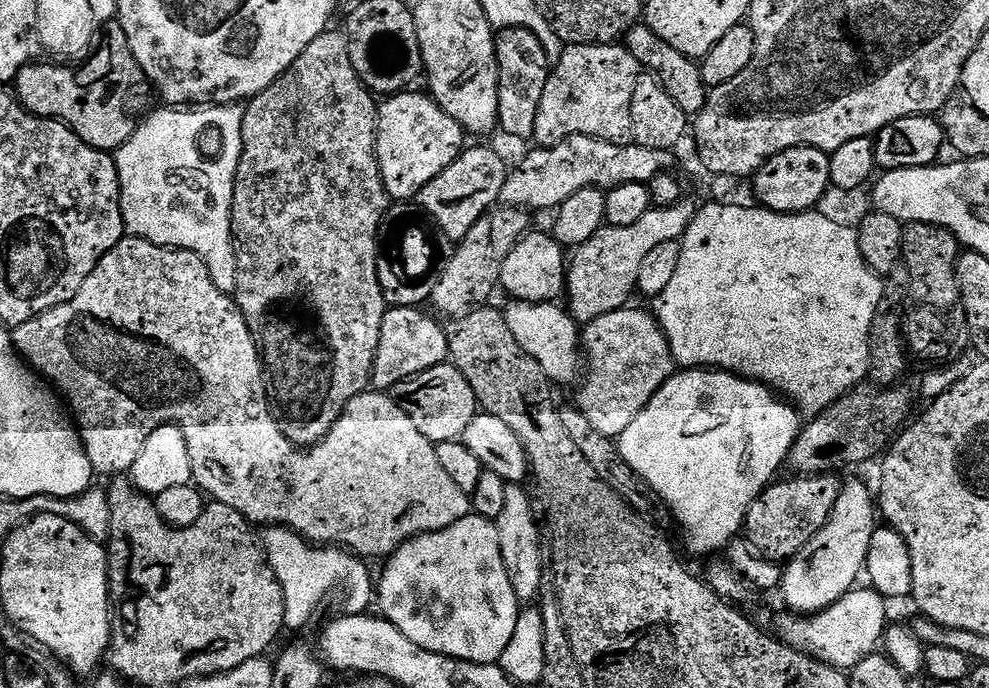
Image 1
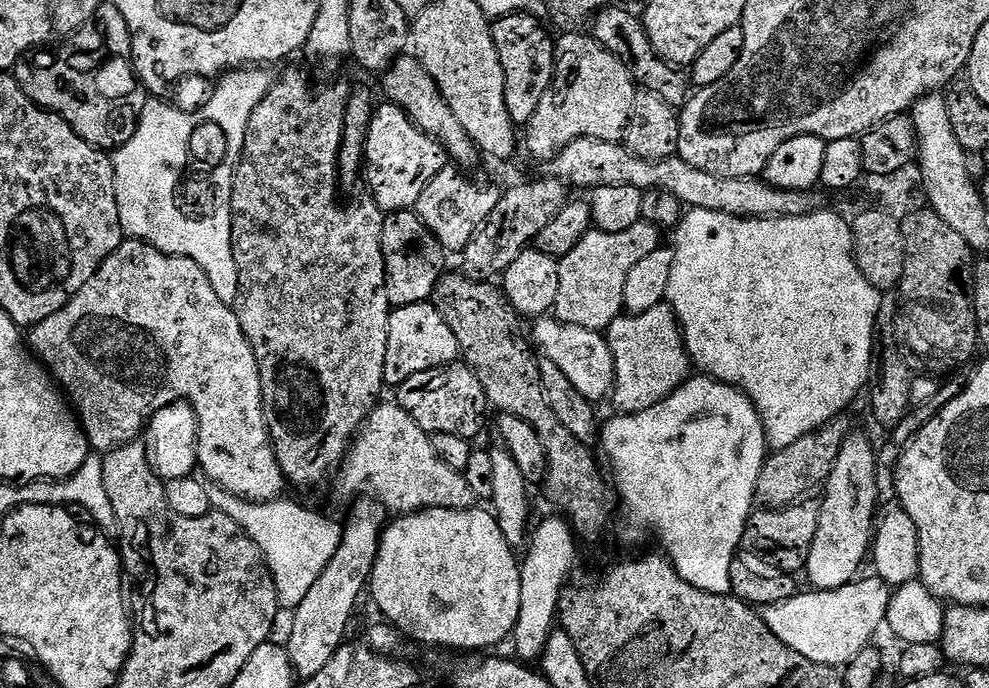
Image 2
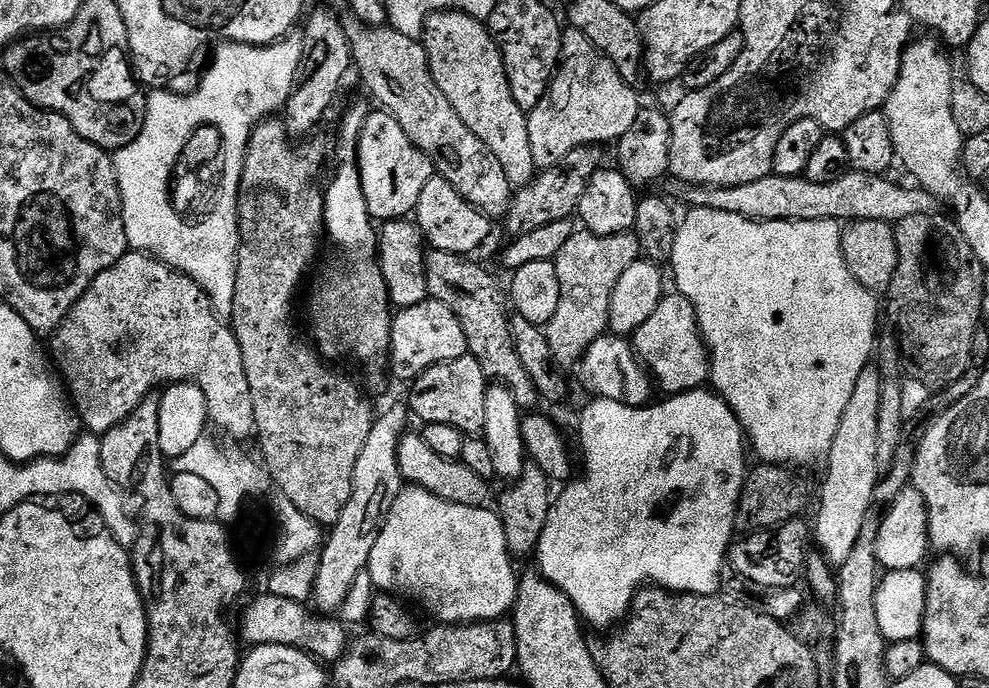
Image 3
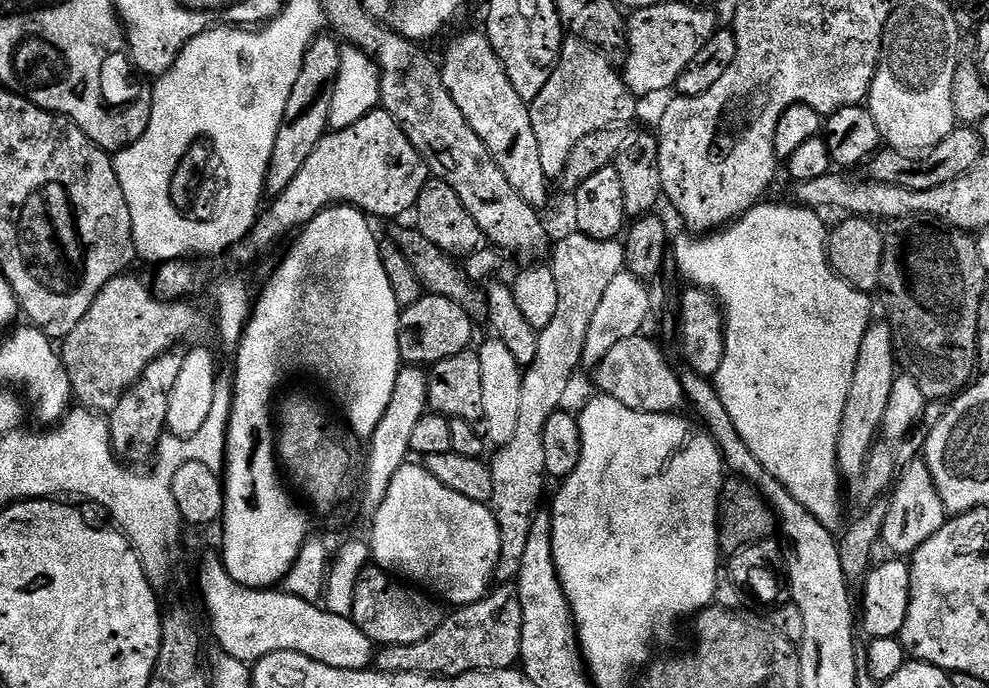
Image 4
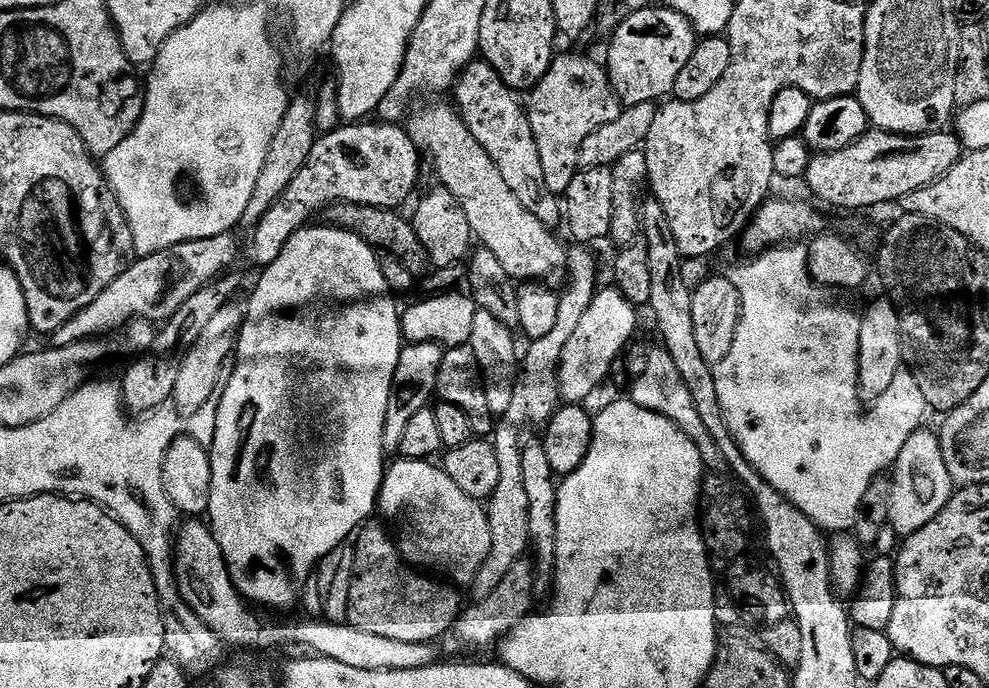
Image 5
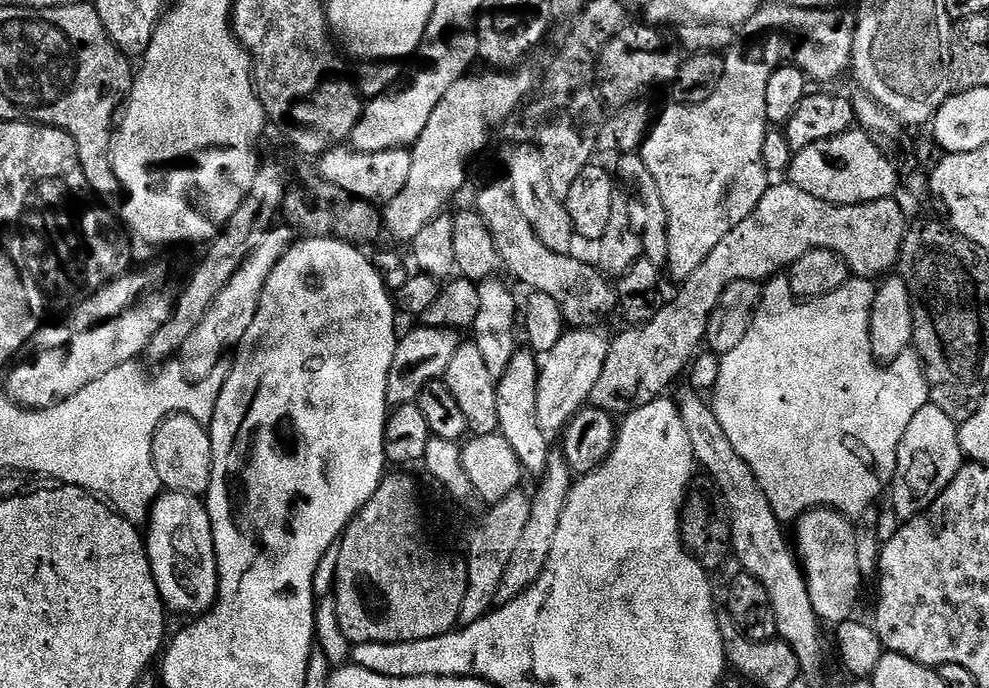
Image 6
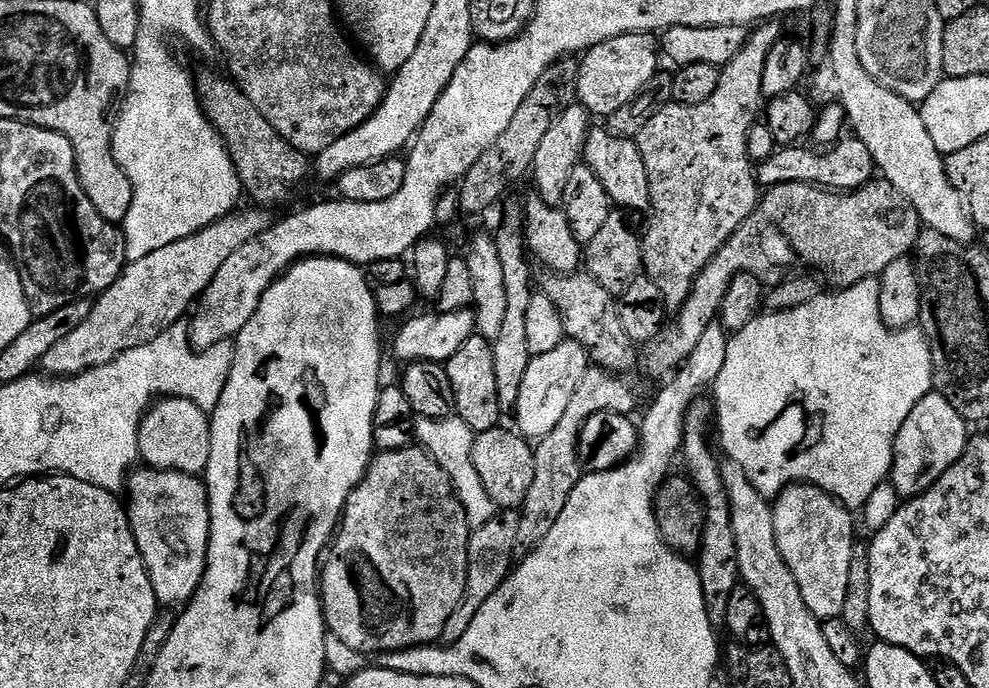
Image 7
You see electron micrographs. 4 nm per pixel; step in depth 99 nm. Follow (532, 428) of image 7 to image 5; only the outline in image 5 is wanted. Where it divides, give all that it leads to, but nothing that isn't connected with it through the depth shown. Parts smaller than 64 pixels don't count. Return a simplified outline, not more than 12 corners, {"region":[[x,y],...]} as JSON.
{"region":[[601,287],[560,359],[580,404],[636,332],[637,305]]}

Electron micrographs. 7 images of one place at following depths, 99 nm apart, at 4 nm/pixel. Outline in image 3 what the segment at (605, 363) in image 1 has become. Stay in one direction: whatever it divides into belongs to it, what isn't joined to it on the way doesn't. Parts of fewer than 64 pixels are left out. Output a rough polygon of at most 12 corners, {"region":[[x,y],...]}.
{"region":[[665,294],[630,343],[664,394],[709,383],[694,306]]}

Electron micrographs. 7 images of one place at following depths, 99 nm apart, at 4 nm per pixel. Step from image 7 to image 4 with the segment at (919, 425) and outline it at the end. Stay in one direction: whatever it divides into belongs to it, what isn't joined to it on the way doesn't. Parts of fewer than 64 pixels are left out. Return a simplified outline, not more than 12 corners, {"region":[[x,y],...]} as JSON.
{"region":[[920,458],[899,469],[883,547],[911,557],[942,527],[944,503]]}

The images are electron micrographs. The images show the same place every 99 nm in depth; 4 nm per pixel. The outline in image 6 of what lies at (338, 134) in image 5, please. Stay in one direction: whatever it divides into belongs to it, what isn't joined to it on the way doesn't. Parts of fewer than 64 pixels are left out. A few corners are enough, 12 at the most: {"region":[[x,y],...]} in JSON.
{"region":[[408,148],[319,157],[319,175],[386,206],[410,182]]}

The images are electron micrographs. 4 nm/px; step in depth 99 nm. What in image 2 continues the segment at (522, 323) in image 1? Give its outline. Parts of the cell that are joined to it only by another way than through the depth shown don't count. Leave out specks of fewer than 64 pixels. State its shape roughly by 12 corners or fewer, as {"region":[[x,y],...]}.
{"region":[[549,314],[530,330],[574,390],[607,401],[616,382],[604,332]]}

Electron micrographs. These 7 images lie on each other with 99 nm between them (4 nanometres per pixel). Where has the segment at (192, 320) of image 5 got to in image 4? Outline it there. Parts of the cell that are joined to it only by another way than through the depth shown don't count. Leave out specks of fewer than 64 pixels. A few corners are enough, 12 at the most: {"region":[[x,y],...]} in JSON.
{"region":[[185,353],[142,370],[107,417],[112,450],[144,466],[166,436]]}

